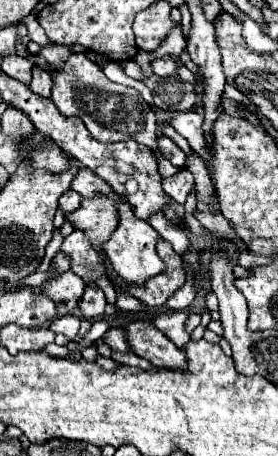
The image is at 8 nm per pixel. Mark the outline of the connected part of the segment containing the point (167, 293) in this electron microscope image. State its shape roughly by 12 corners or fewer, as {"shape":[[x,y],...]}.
{"shape":[[158,239],[166,269],[144,285],[114,283],[114,289],[148,307],[166,305],[186,283],[180,255]]}

